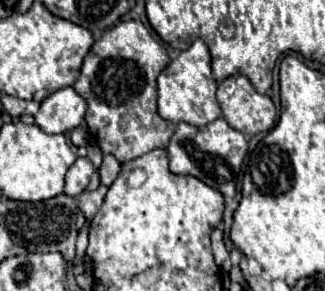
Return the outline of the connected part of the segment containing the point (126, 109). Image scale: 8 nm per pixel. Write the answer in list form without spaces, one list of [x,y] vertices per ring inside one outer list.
[[[127,20],[119,22],[113,28],[109,28],[89,50],[89,54],[83,60],[81,76],[75,82],[75,90],[79,96],[85,98],[87,102],[87,114],[85,122],[89,128],[89,134],[93,142],[101,148],[103,154],[113,154],[119,162],[135,160],[155,148],[167,148],[175,124],[169,120],[163,120],[157,112],[157,76],[159,72],[169,64],[169,54],[167,50],[149,34],[149,30],[137,22],[137,20]]]

